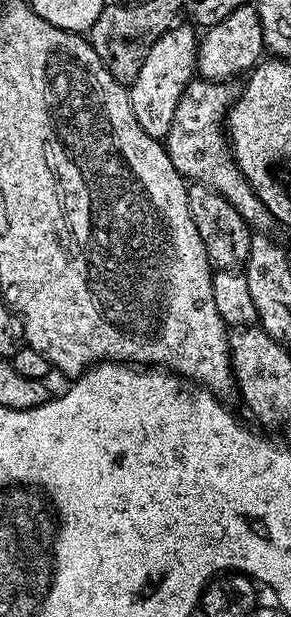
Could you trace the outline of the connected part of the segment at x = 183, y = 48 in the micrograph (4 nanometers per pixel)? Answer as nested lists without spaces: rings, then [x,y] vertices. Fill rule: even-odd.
[[[182,22],[170,29],[160,37],[148,50],[148,58],[144,58],[144,66],[140,66],[140,74],[129,84],[130,105],[132,114],[136,114],[136,122],[140,122],[140,130],[148,134],[153,140],[165,141],[168,130],[172,130],[172,118],[176,118],[176,106],[189,86],[190,81],[195,79],[197,69],[197,54],[199,45],[199,33],[189,23]]]

